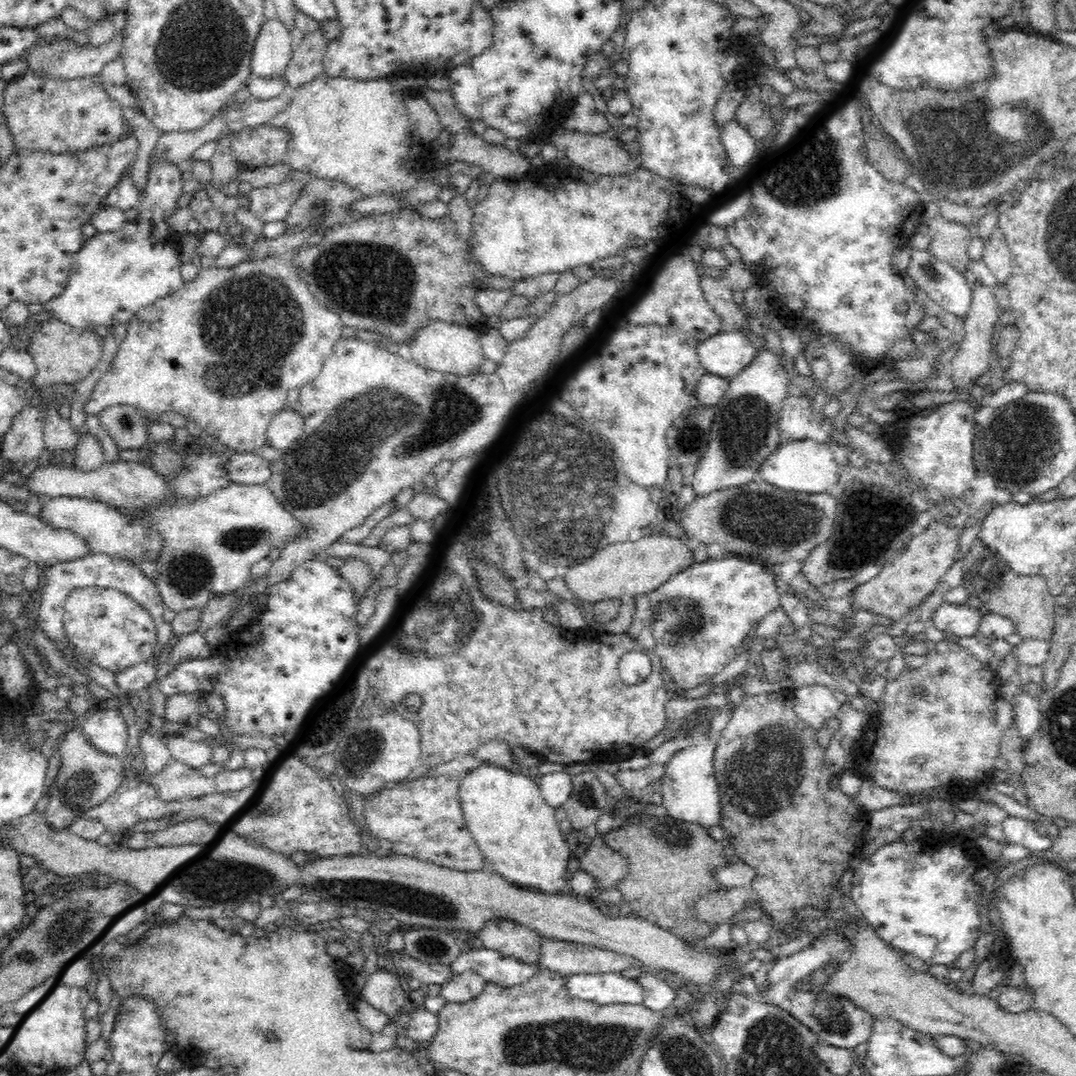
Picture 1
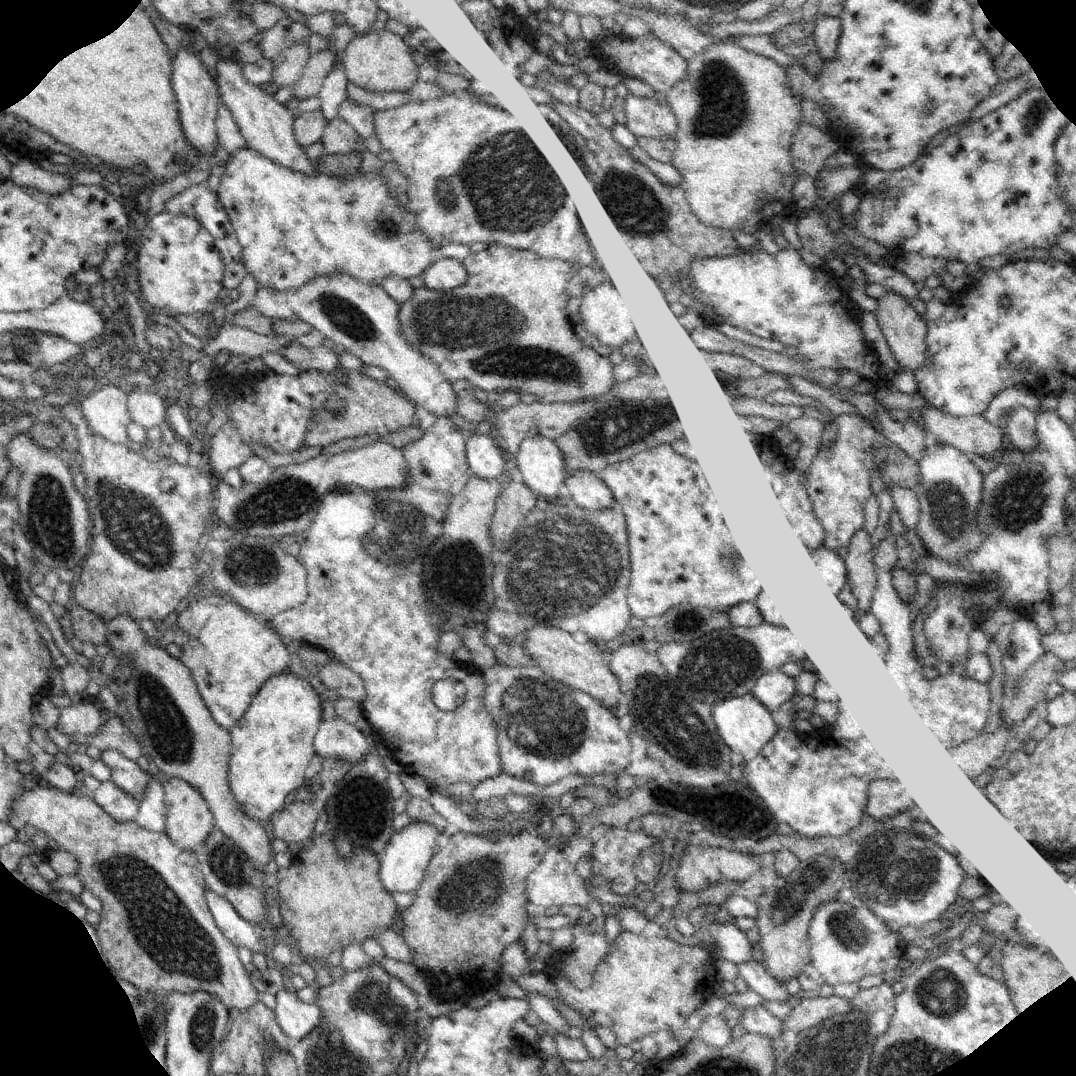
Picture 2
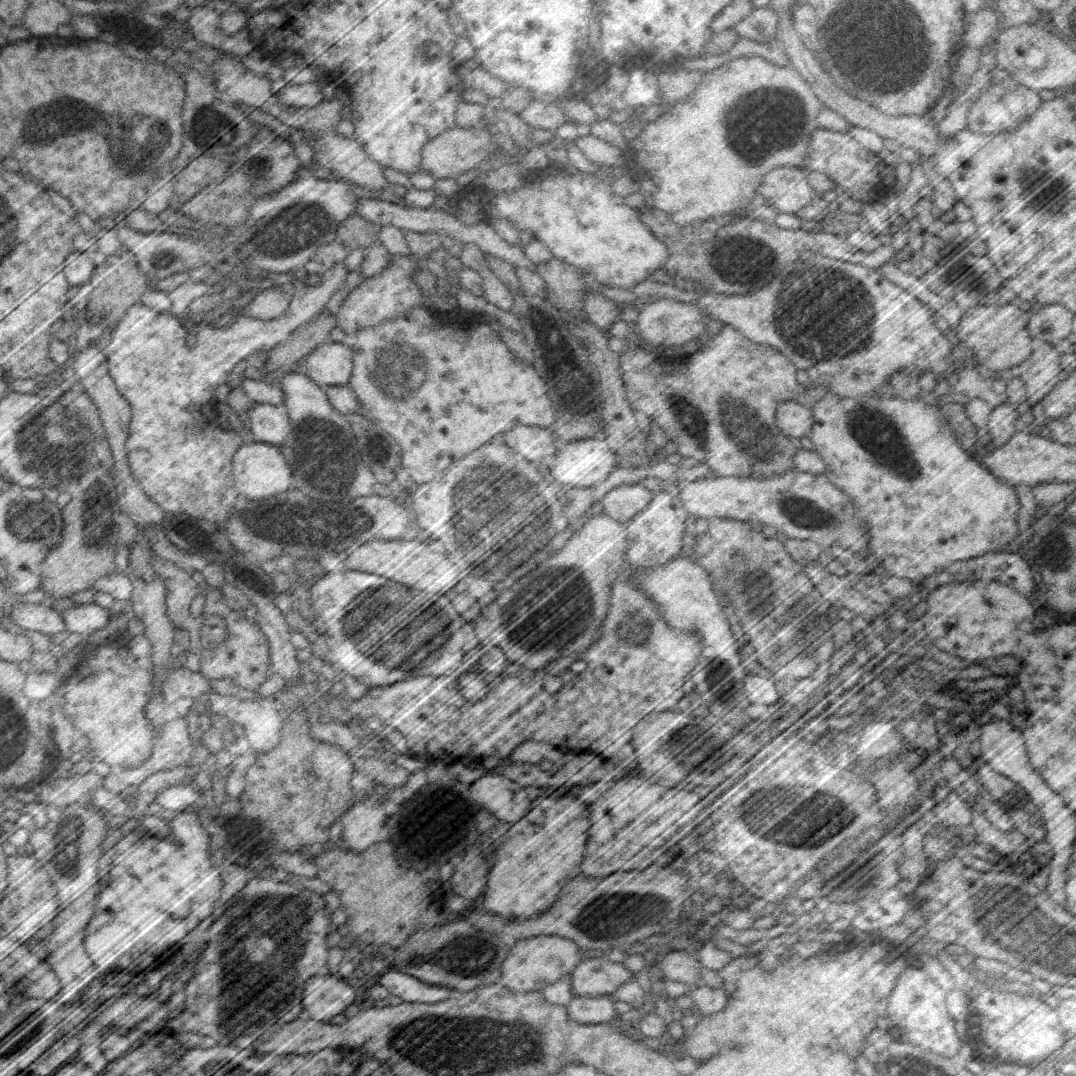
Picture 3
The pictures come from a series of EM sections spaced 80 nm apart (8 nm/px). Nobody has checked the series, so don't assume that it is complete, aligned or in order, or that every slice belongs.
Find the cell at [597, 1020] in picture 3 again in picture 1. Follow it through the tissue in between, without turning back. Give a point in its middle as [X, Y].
[462, 988]

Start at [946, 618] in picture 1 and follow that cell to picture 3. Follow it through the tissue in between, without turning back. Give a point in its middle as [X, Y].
[86, 619]

